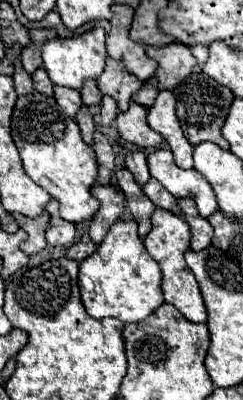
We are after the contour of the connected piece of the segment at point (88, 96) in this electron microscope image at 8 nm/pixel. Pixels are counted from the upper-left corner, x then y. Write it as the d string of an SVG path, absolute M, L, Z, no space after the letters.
M86 80L80 94L82 94L84 106L94 106L94 104L102 102L102 94L100 94L100 90L96 86L96 80Z

